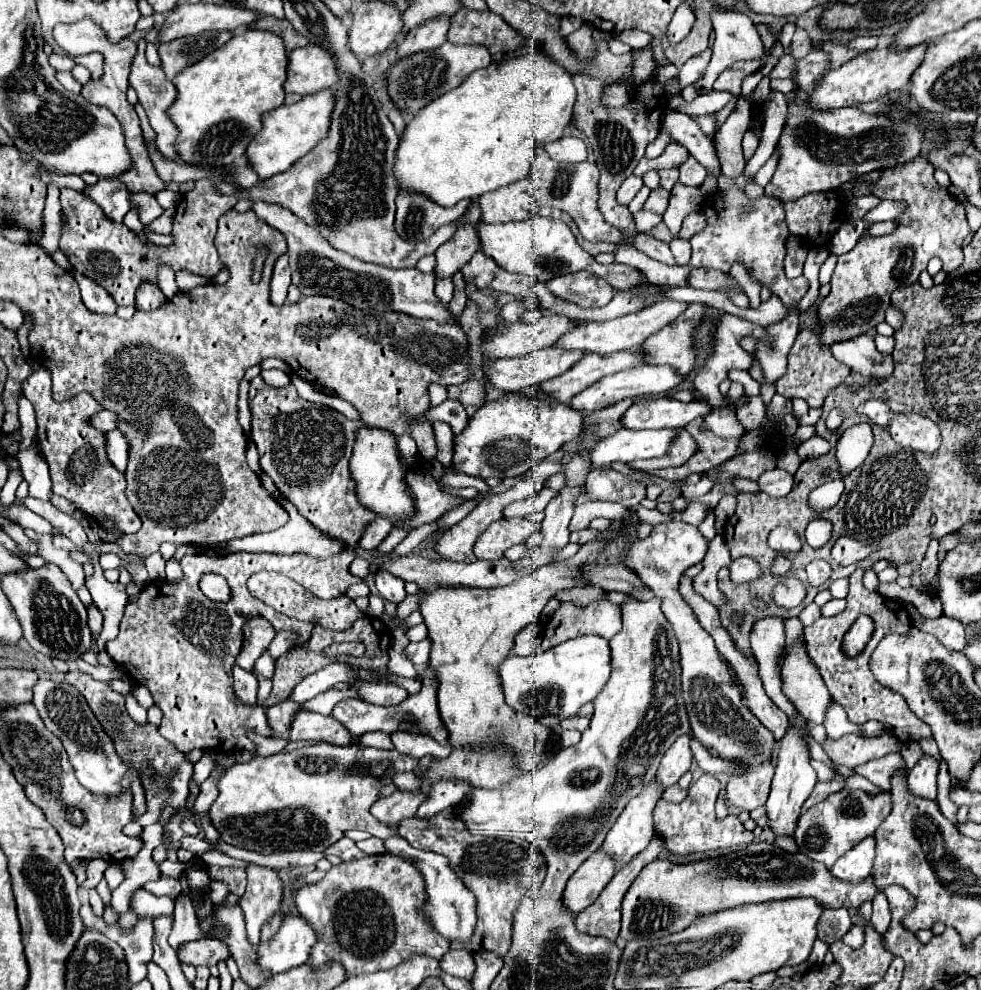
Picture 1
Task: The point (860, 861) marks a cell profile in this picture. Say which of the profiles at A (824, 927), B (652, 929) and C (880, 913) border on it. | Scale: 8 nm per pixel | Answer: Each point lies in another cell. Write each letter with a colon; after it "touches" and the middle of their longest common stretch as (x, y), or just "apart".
A: apart
B: touches (847, 880)
C: apart

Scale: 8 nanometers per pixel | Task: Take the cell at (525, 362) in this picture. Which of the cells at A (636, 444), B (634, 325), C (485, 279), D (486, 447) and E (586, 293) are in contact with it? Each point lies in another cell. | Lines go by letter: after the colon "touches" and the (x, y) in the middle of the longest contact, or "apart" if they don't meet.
A: apart
B: touches (570, 349)
C: apart
D: touches (514, 391)
E: apart

